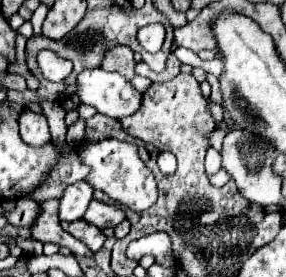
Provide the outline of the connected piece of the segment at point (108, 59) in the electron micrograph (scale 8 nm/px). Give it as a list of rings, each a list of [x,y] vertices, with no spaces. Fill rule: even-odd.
[[[116,45],[104,55],[100,67],[106,71],[116,71],[130,81],[134,77],[134,53],[126,45]]]

